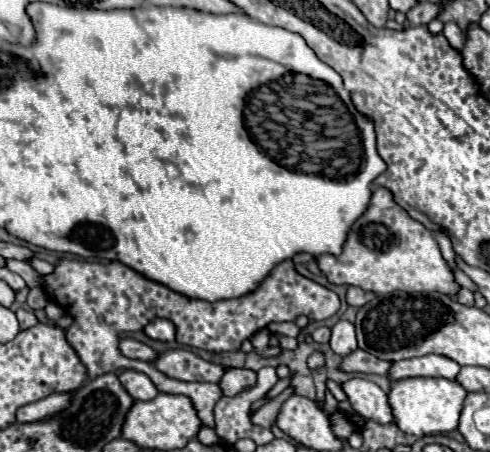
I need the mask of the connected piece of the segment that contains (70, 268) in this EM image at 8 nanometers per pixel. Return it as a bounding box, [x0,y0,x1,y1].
[45,259,341,429]

